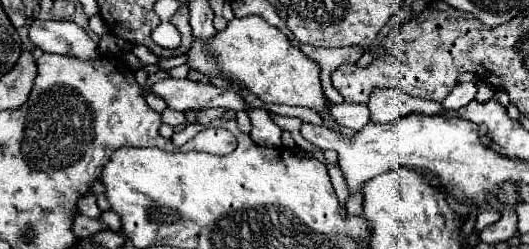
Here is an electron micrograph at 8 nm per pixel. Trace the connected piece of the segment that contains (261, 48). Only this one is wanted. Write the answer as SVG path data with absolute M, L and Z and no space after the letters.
M262 17L230 21L228 27L214 37L214 57L210 57L206 49L198 49L198 45L192 45L188 53L192 69L212 79L220 79L222 73L226 73L226 77L238 77L238 81L242 81L242 85L246 85L264 103L310 107L318 113L326 109L328 99L320 85L320 67L316 61L298 51L286 35L278 33L278 29L268 25Z

